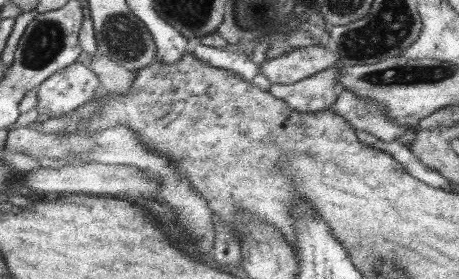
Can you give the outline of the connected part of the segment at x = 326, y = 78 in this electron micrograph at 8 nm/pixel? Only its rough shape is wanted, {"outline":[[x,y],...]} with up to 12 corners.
{"outline":[[343,66],[269,92],[300,112],[330,110]]}

